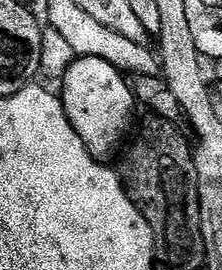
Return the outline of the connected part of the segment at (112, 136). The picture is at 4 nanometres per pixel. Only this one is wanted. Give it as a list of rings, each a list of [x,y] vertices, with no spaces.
[[[75,57],[74,63],[60,79],[60,97],[62,107],[72,124],[72,128],[80,136],[84,148],[96,160],[105,159],[105,154],[114,150],[114,145],[122,138],[126,130],[126,121],[130,118],[130,109],[136,106],[131,83],[108,60],[99,58]]]

